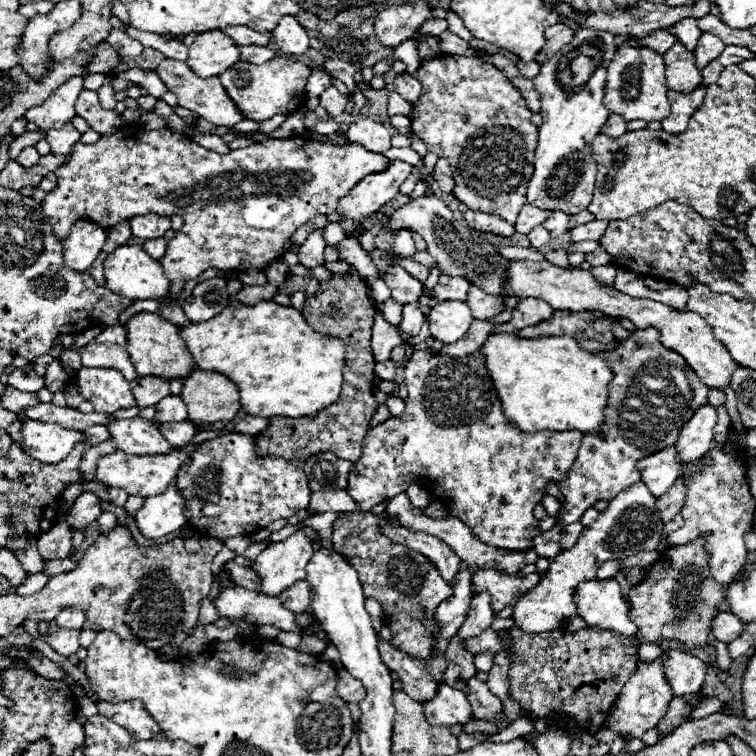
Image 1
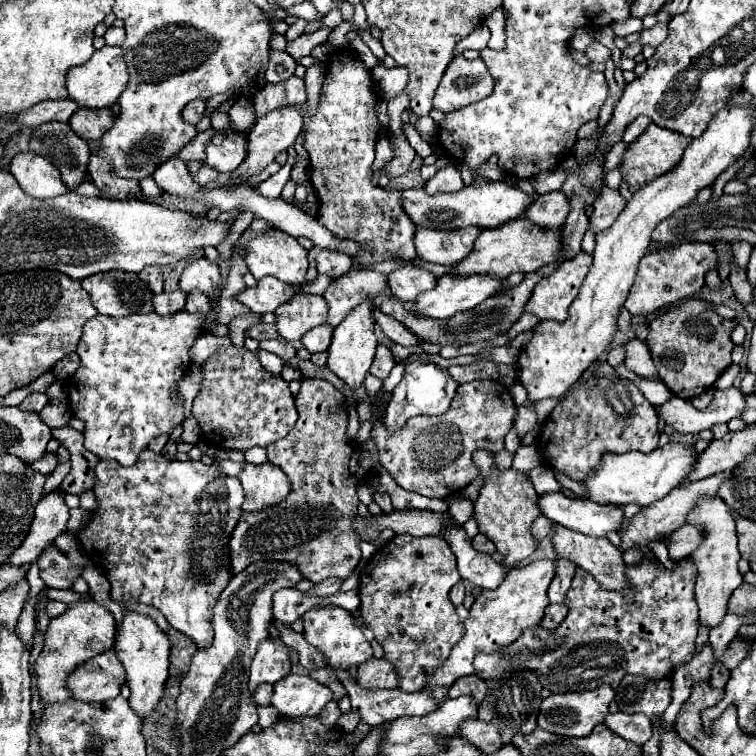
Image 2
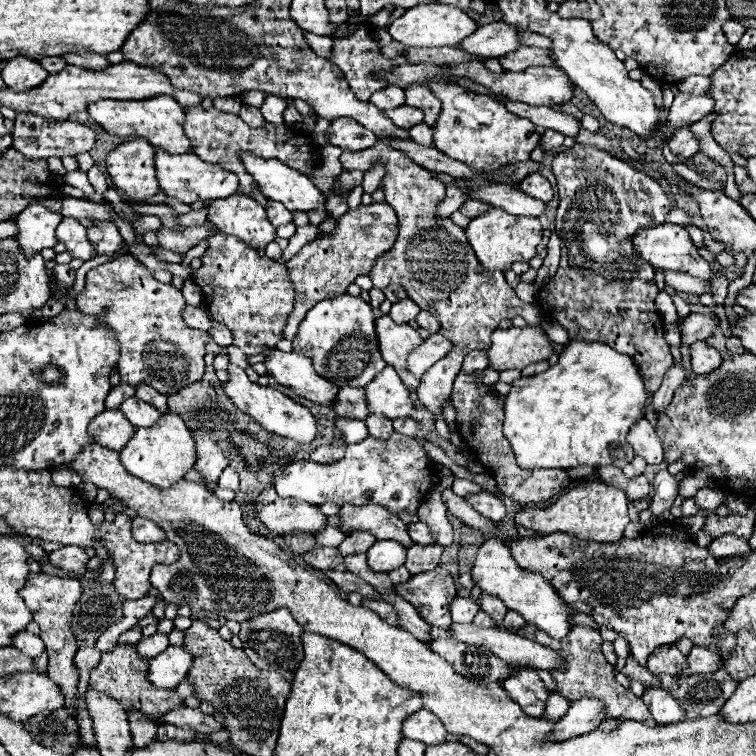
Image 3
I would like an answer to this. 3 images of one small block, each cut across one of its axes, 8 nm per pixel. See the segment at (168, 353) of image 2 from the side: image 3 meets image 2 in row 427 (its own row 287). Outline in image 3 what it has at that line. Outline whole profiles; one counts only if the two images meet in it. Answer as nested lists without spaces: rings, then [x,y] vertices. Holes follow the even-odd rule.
[[[124,254],[108,264],[100,264],[92,268],[86,274],[86,288],[76,296],[76,306],[86,316],[98,316],[100,322],[104,322],[116,336],[120,344],[120,358],[118,358],[118,372],[122,382],[126,384],[150,384],[160,394],[174,394],[178,388],[188,386],[192,382],[198,382],[204,374],[204,354],[206,344],[212,340],[212,334],[200,332],[196,328],[188,328],[184,324],[182,312],[184,312],[184,298],[178,288],[172,284],[162,284],[154,278],[154,274],[138,262],[134,256]]]

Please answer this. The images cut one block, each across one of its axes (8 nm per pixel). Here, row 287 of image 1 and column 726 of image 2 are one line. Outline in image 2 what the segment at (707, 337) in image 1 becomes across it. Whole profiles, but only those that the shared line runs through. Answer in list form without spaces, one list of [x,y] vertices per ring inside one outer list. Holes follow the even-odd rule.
[[[702,496],[696,502],[694,510],[688,514],[688,524],[704,532],[702,544],[688,556],[688,560],[696,566],[696,602],[700,608],[700,622],[716,626],[726,614],[728,598],[743,583],[743,576],[738,576],[740,552],[736,546],[736,522],[724,500],[720,500],[718,496]]]

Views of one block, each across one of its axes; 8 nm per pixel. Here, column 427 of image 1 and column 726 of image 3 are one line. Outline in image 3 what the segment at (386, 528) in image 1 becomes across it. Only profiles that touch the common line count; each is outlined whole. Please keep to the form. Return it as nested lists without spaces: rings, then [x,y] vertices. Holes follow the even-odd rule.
[[[724,534],[720,538],[714,538],[708,550],[718,558],[732,558],[732,556],[744,556],[750,552],[748,540],[742,540],[734,534]]]

